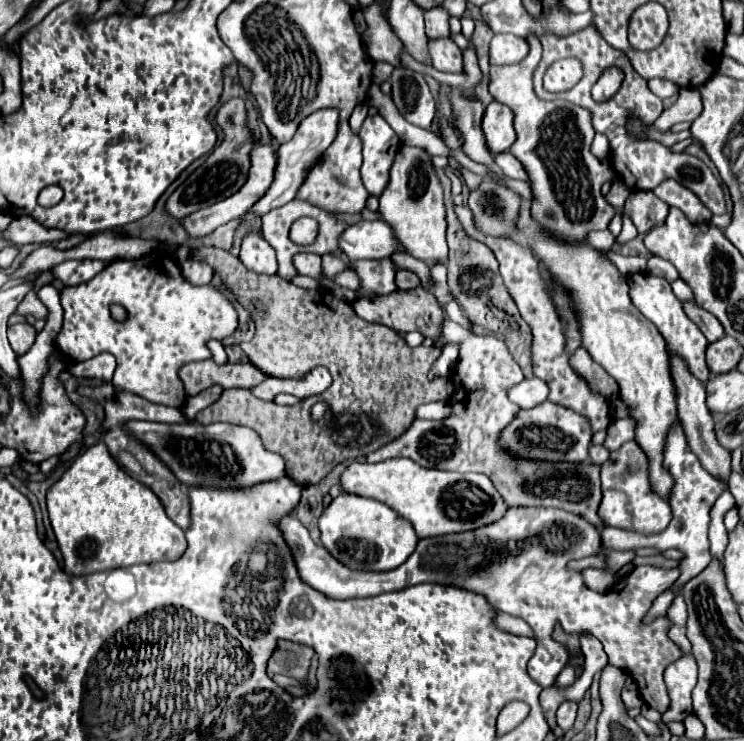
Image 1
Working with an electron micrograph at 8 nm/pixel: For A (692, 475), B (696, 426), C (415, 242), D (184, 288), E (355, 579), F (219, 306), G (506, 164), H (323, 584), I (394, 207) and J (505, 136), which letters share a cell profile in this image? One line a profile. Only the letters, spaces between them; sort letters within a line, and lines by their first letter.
A
B
C I
D F
E H
G
J

